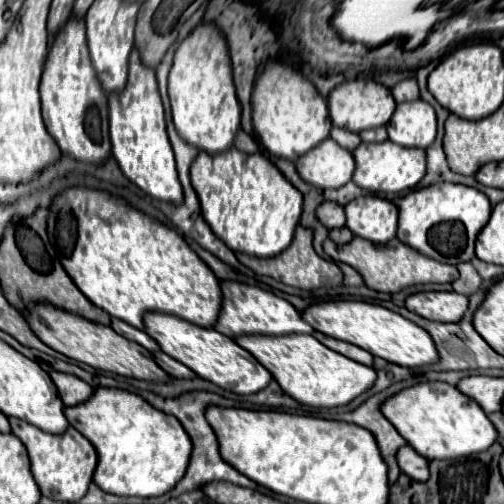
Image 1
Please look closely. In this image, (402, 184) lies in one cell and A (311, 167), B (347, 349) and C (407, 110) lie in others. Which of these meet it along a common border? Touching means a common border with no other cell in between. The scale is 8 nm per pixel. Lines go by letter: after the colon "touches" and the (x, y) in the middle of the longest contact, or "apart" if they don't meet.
A: touches (354, 165)
B: apart
C: touches (404, 145)

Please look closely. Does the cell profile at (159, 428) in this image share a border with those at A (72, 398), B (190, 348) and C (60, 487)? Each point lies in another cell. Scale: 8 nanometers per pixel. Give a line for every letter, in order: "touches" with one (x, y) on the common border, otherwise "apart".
A: touches (81, 402)
B: apart
C: touches (93, 447)

